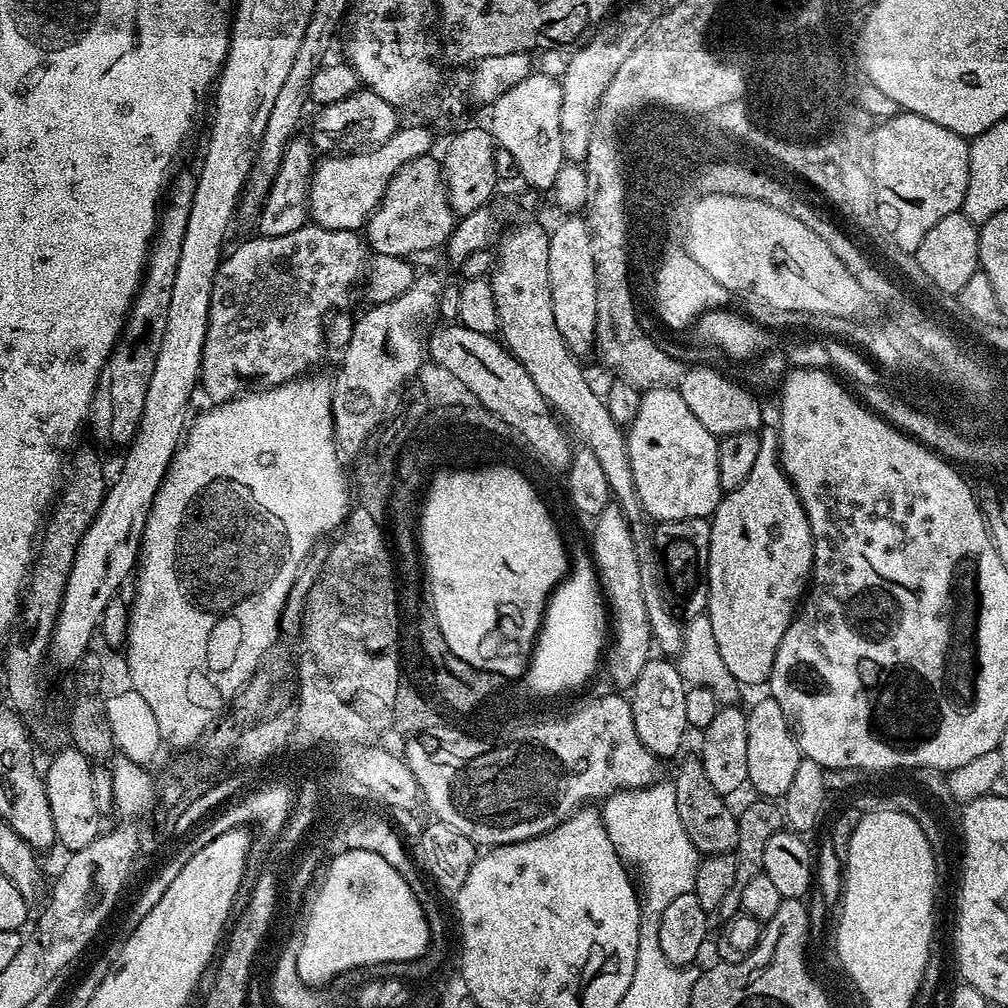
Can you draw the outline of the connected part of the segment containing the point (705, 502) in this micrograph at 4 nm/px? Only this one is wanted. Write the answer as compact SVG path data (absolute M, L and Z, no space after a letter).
M672 386L647 389L647 391L641 395L638 414L634 418L634 422L627 425L626 439L628 441L630 474L634 476L634 490L640 499L640 506L643 515L646 514L648 516L653 516L653 521L656 522L663 522L665 520L685 520L686 518L711 517L722 499L720 483L718 482L718 440L717 437L710 434L710 430L706 430L706 426L702 426L702 422L698 422L698 418L694 418L694 413L690 411L690 406L686 406L686 398L682 398L682 394L679 390Z

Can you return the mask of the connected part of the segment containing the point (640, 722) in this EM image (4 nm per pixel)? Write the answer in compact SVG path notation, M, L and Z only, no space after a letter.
M650 658L630 689L632 713L634 714L634 730L638 730L638 738L646 750L650 750L658 758L681 755L680 747L684 744L684 735L690 732L686 722L685 685L679 667L668 658Z

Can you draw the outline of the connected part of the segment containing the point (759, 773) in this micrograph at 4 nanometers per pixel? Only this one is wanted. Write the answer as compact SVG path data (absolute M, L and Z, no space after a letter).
M771 698L757 702L753 708L747 709L746 722L746 770L748 784L754 793L764 798L782 798L786 790L790 790L790 781L798 770L801 760L800 747L796 745L796 737L792 735L786 714L782 706Z

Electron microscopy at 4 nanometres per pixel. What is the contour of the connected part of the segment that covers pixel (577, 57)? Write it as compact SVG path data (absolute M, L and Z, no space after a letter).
M628 8L617 18L616 24L609 28L601 27L587 43L573 51L577 52L569 58L560 80L562 114L558 114L558 130L562 130L562 154L565 161L584 164L589 149L592 118L599 100L622 62L643 39L653 20L654 13L648 8Z

